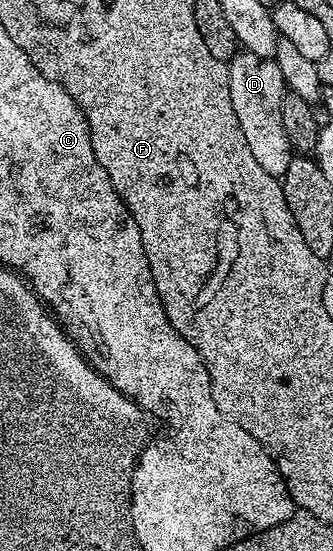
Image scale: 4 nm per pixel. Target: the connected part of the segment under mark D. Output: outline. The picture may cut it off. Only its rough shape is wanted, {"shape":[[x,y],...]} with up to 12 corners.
{"shape":[[237,52],[231,108],[263,172],[285,174],[287,91],[273,58]]}

